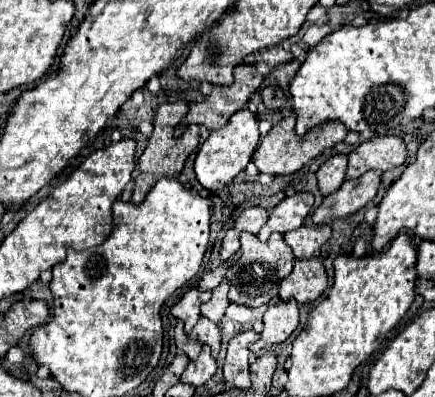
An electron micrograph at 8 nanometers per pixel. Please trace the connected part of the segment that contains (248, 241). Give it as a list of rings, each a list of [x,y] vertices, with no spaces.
[[[252,233],[240,235],[240,259],[228,267],[226,279],[230,281],[230,301],[248,305],[248,307],[260,307],[264,303],[270,303],[278,297],[278,285],[284,277],[290,275],[294,265],[292,249],[286,245],[284,237],[280,233],[272,233],[266,243],[262,243]]]

